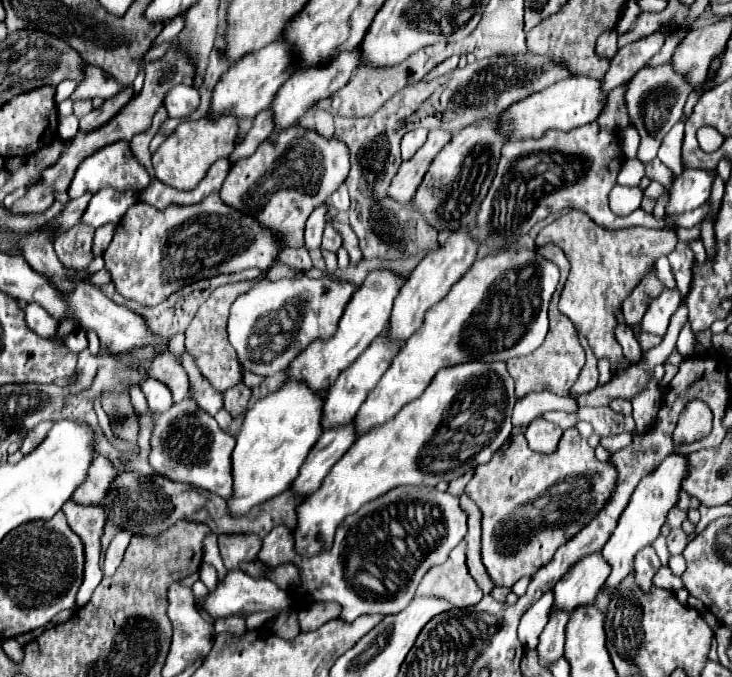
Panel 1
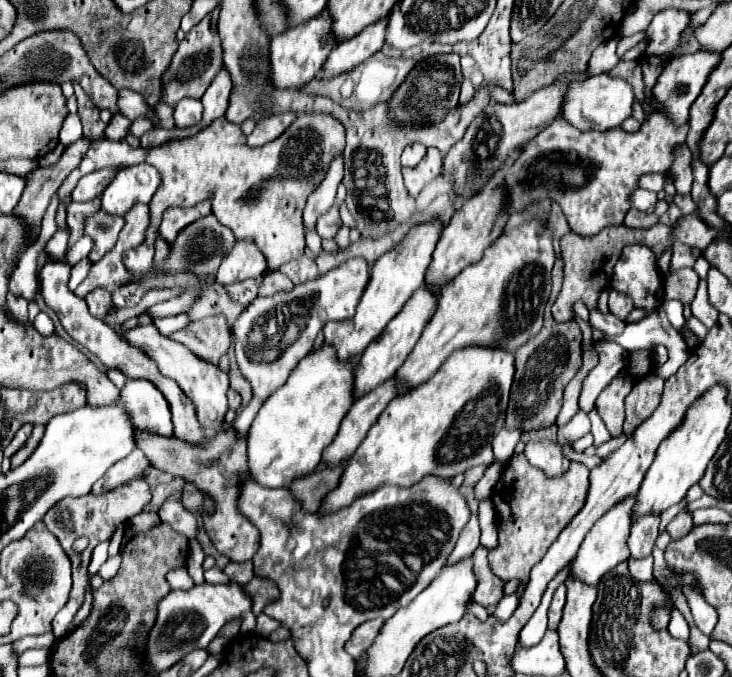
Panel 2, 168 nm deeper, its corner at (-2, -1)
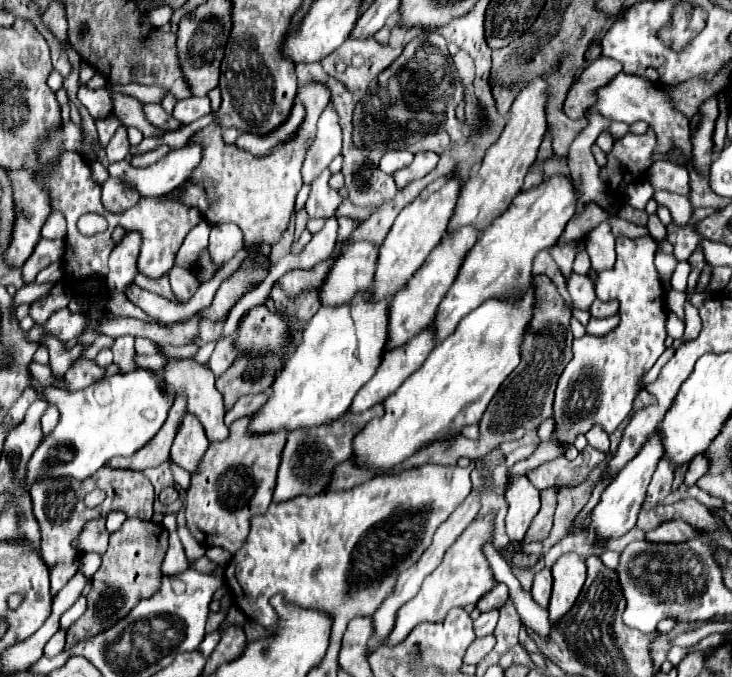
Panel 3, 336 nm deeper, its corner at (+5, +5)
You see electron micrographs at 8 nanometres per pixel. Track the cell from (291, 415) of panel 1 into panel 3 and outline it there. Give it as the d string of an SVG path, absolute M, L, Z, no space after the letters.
M370 290L356 294L352 302L348 302L340 308L322 306L312 316L306 330L302 332L302 338L300 338L296 350L290 354L290 358L284 362L282 370L276 374L268 402L252 414L248 432L250 434L270 434L270 432L278 432L278 430L286 430L286 432L294 432L298 428L308 430L314 426L328 426L336 418L340 418L350 408L356 392L374 376L374 372L382 360L384 344L386 344L388 306L390 306L390 300L374 302L370 296Z

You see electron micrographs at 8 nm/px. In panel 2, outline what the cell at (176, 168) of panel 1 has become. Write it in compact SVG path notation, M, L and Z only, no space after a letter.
M305 112L277 140L259 148L249 148L241 128L225 122L225 118L211 122L211 126L197 136L151 148L145 162L159 170L163 182L149 202L145 242L123 254L127 270L133 272L135 278L151 270L157 240L153 234L167 208L191 208L203 200L211 200L211 212L235 238L249 238L257 244L269 270L299 258L305 250L301 212L305 198L311 194L313 186L321 182L323 174L317 166L327 166L333 154L343 152L343 146L345 130L337 118L323 112Z

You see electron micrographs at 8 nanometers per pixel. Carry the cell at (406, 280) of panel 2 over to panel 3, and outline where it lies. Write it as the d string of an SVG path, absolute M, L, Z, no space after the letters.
M438 178L426 186L420 196L408 204L394 220L386 240L380 244L380 254L376 262L376 274L372 284L372 298L386 300L406 286L410 276L424 264L430 250L442 240L448 220L454 212L454 204L460 192L460 182L456 178Z

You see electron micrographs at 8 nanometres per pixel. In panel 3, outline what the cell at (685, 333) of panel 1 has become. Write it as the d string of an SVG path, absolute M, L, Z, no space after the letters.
M680 262L674 276L672 276L672 288L674 290L682 290L686 292L686 280L688 280L688 272L690 272L690 264L688 262Z

